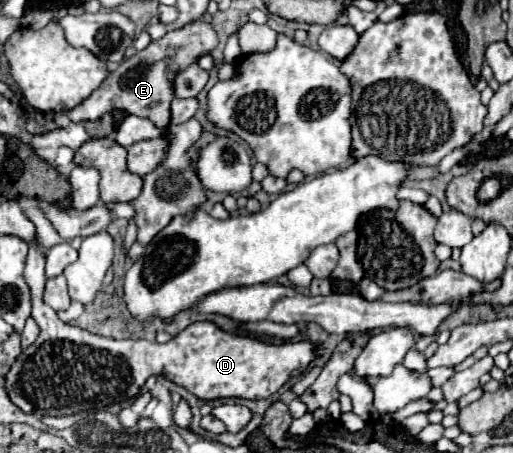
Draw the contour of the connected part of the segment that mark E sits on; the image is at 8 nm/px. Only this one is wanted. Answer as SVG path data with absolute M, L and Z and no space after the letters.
M192 22L180 30L168 32L160 40L150 42L150 46L132 58L120 62L120 66L108 74L100 88L80 106L70 112L64 112L74 122L98 120L102 114L112 109L130 112L147 118L158 128L170 128L170 102L174 100L174 72L186 68L186 64L198 62L200 56L212 52L218 46L218 36L208 22Z

